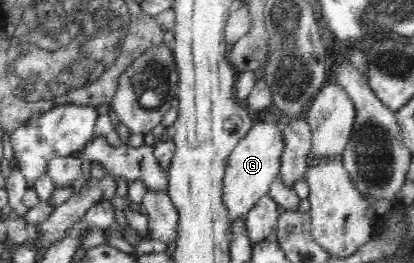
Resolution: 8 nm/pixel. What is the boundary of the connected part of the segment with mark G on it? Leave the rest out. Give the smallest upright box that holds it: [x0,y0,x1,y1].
[222,119,284,225]

